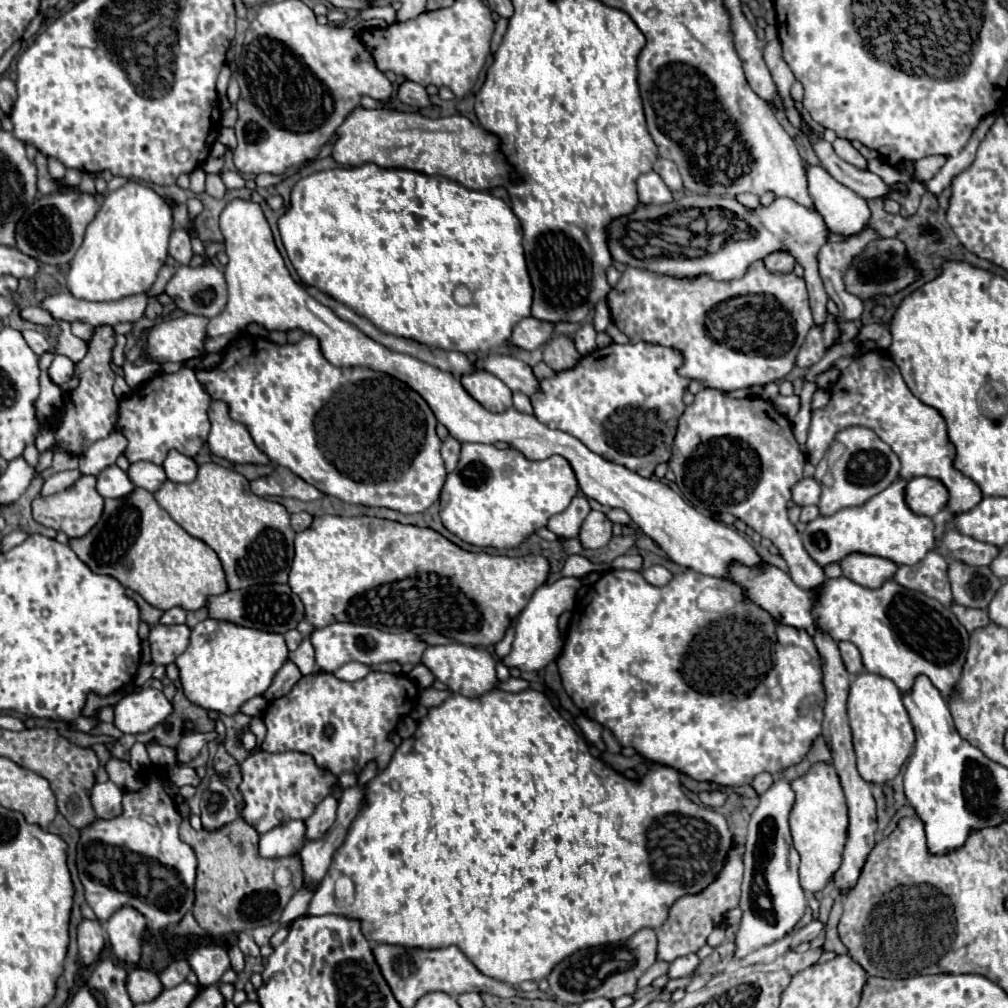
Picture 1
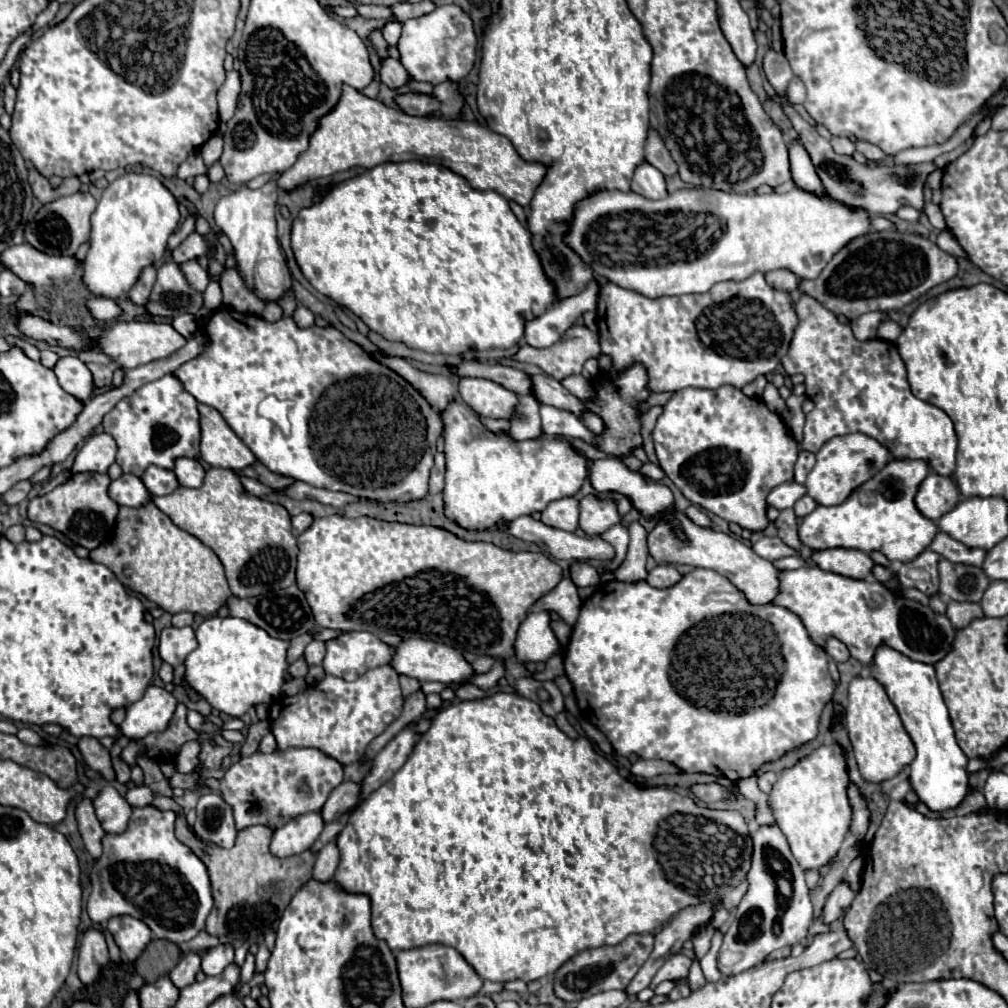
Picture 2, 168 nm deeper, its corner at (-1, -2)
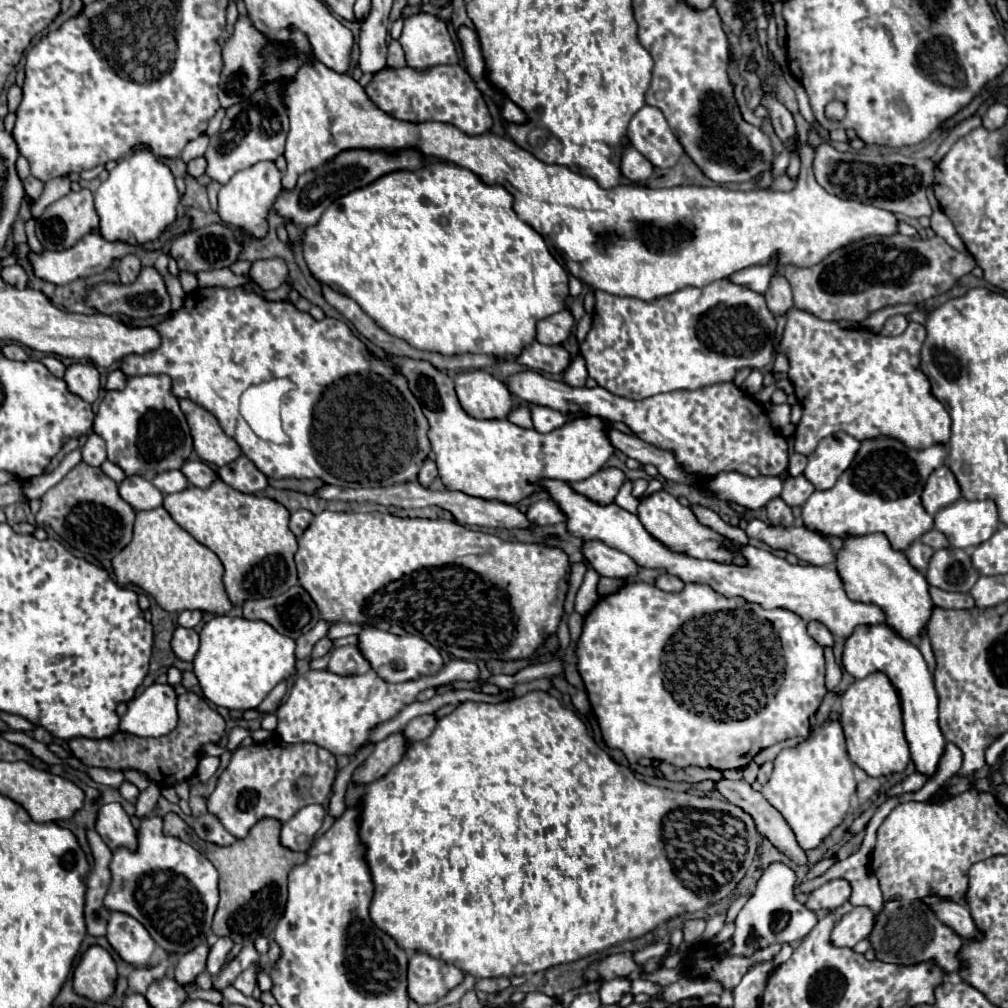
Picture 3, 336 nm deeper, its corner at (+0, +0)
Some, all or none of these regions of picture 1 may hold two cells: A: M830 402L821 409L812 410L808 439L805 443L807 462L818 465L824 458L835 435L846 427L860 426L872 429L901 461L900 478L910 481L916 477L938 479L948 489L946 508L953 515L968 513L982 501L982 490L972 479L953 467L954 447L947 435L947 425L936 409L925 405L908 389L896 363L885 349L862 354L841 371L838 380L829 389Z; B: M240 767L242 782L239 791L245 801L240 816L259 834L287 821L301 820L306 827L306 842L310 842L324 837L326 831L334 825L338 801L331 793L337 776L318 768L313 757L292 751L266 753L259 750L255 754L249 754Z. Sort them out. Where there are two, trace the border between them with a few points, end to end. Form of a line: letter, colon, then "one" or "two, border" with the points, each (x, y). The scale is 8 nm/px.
A: one
B: two, border (330, 794), (315, 807), (303, 822)

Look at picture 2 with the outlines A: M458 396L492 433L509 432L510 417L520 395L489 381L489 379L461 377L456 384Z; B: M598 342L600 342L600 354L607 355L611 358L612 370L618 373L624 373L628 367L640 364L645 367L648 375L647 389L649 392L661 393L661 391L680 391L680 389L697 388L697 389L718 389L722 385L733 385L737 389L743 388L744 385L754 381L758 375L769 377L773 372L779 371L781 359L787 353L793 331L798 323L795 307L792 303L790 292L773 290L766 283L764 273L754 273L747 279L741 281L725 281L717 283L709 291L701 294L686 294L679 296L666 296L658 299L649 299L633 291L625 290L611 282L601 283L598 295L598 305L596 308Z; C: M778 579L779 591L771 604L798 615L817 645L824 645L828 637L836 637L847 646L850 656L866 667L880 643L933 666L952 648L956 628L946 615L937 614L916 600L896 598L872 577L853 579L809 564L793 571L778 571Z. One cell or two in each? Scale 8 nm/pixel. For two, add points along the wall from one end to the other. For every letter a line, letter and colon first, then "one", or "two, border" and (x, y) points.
A: two, border (481, 418), (503, 418), (509, 420)
B: one
C: one

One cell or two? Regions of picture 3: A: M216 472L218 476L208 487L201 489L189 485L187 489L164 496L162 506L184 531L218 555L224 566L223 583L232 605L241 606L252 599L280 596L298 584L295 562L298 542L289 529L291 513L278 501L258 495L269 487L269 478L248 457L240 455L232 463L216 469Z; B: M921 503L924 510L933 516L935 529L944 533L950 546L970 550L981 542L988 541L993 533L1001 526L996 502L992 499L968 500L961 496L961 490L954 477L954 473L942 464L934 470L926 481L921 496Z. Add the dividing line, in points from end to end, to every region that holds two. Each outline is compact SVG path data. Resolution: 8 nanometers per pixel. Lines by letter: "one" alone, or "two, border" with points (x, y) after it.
A: two, border (218, 474), (222, 480), (233, 488), (257, 495)
B: two, border (961, 498), (940, 508), (932, 515)

